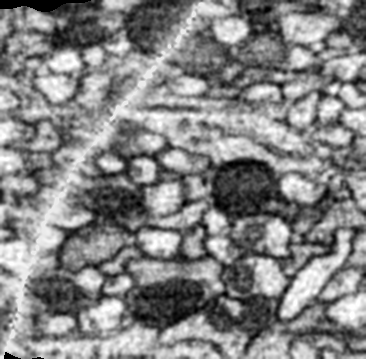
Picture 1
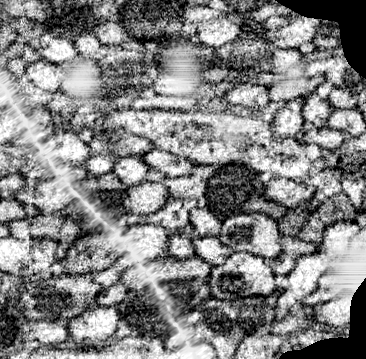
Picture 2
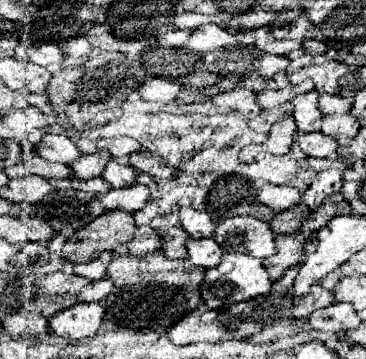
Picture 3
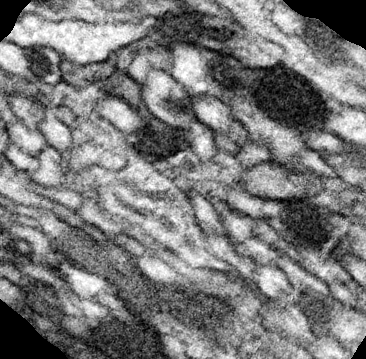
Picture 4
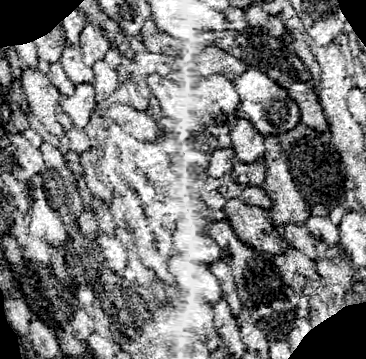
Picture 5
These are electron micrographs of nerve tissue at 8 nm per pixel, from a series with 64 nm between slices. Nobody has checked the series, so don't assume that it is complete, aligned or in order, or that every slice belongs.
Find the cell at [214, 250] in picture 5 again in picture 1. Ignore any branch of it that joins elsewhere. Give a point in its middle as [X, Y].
[142, 170]

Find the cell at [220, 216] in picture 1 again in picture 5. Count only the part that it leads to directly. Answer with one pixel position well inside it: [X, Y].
[222, 161]

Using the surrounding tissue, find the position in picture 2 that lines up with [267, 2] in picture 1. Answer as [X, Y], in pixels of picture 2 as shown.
[261, 3]

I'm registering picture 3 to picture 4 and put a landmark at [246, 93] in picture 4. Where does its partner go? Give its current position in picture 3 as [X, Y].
[181, 287]

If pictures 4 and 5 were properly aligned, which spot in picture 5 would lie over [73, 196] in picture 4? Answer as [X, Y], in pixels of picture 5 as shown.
[82, 136]

